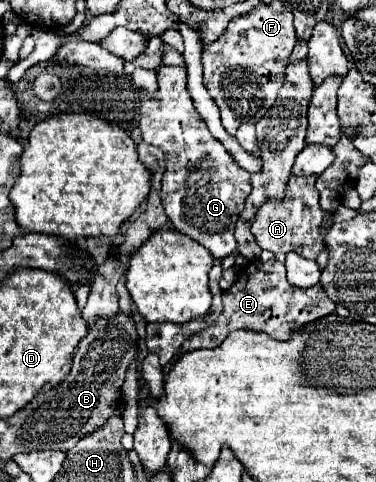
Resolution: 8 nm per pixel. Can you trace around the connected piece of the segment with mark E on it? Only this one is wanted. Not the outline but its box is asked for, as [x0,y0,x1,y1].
[180,260,336,354]

